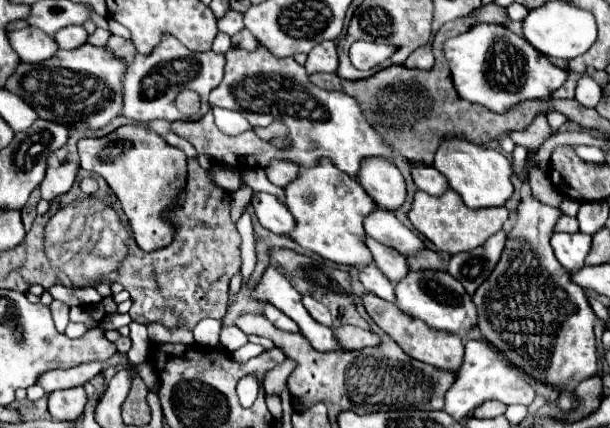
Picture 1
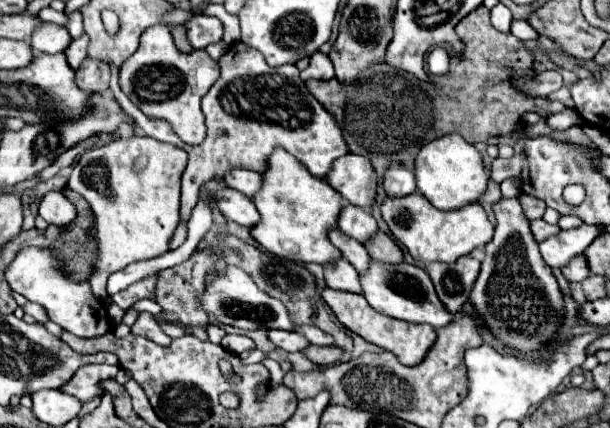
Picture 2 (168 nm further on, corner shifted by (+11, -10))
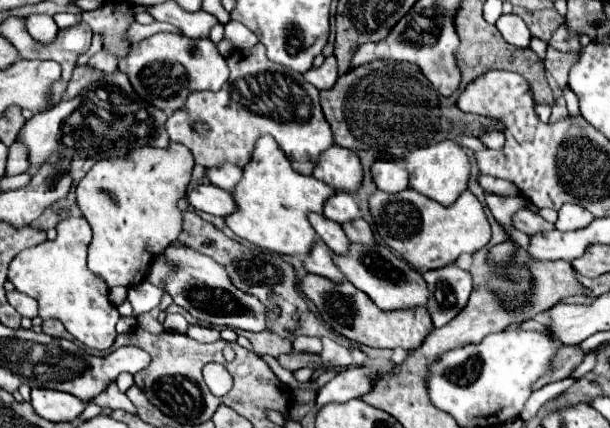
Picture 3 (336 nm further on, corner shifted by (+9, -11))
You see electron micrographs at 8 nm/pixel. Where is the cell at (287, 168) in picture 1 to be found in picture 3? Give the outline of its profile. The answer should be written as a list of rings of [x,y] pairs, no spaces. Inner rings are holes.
[[[222,163],[218,167],[206,169],[206,177],[210,179],[212,185],[218,185],[220,189],[232,191],[234,185],[242,179],[242,167],[232,165],[232,163]]]

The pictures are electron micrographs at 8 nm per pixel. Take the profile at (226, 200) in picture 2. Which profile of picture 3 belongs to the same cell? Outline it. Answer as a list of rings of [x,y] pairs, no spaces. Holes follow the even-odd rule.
[[[198,185],[188,193],[188,203],[204,213],[212,215],[230,215],[236,209],[236,203],[230,193],[216,185]]]

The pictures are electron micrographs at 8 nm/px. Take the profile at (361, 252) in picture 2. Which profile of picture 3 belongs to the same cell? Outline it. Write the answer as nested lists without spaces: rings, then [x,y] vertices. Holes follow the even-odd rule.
[[[310,213],[308,219],[310,219],[310,225],[314,227],[314,231],[318,233],[318,237],[320,237],[334,253],[346,255],[350,241],[346,241],[346,235],[344,235],[344,231],[342,231],[342,227],[340,227],[338,223],[326,219],[326,217],[320,215],[320,213]]]

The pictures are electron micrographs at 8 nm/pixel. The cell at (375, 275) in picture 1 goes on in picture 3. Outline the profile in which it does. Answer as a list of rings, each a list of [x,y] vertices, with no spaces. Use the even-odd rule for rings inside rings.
[[[320,239],[314,241],[314,247],[310,249],[310,255],[306,255],[304,269],[308,273],[324,275],[324,277],[334,279],[334,281],[342,281],[344,279],[344,275],[340,273],[340,269],[332,263],[332,251]]]

